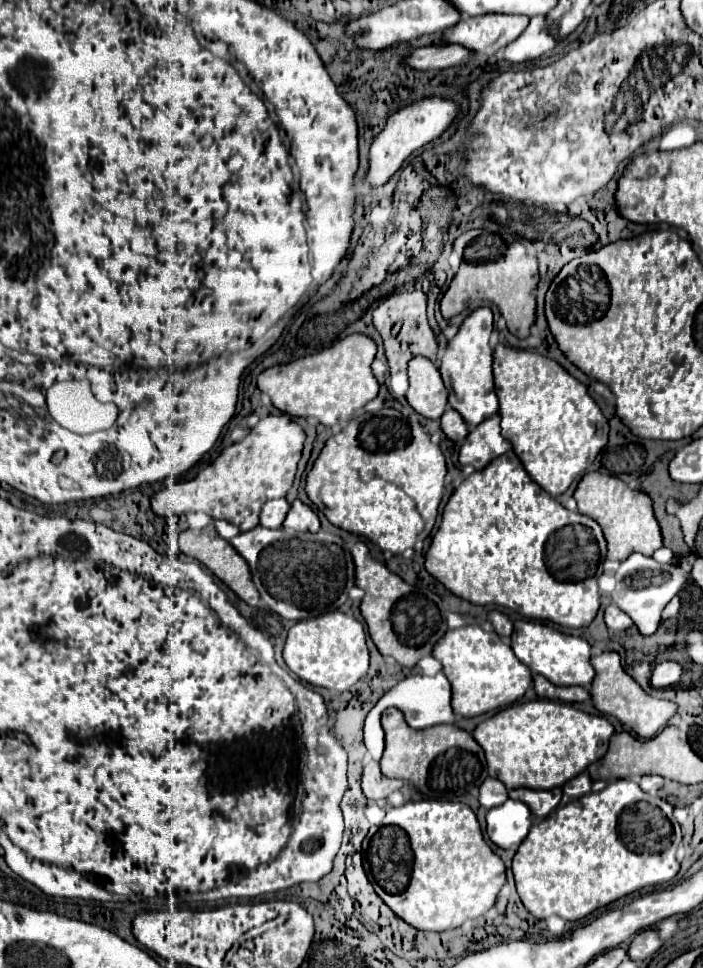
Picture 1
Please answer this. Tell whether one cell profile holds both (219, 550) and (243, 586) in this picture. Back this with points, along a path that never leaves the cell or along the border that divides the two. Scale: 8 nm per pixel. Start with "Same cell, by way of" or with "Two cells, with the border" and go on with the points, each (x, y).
Same cell, by way of (226, 567)

